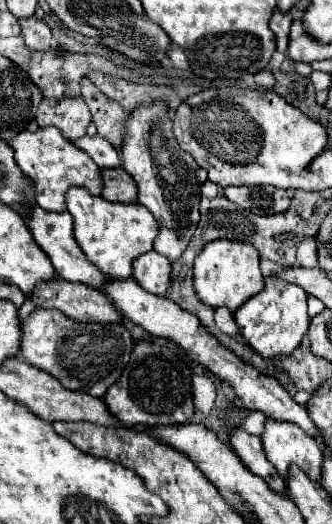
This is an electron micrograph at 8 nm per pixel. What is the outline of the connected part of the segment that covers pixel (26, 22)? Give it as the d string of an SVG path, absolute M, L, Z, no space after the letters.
M29 17L29 19L19 19L21 25L21 35L25 39L25 45L29 49L37 49L37 51L45 51L51 45L51 29L37 17Z

